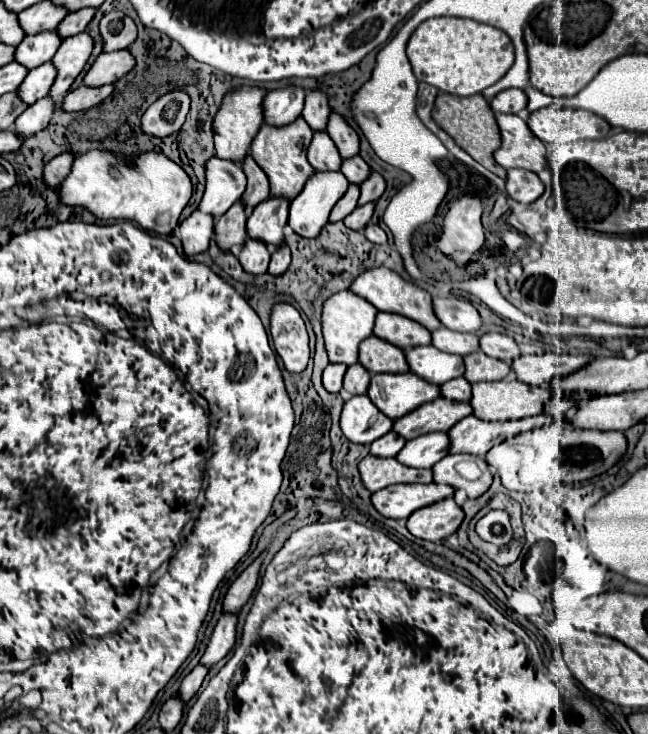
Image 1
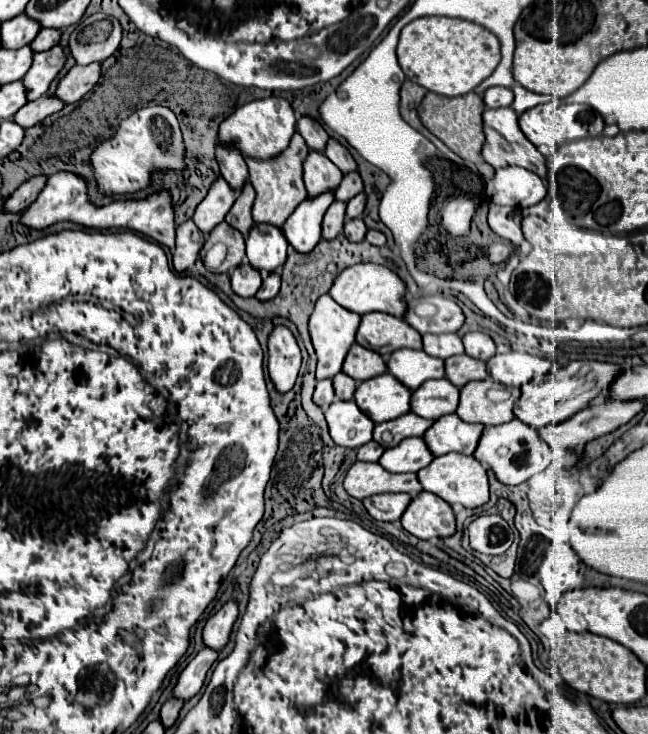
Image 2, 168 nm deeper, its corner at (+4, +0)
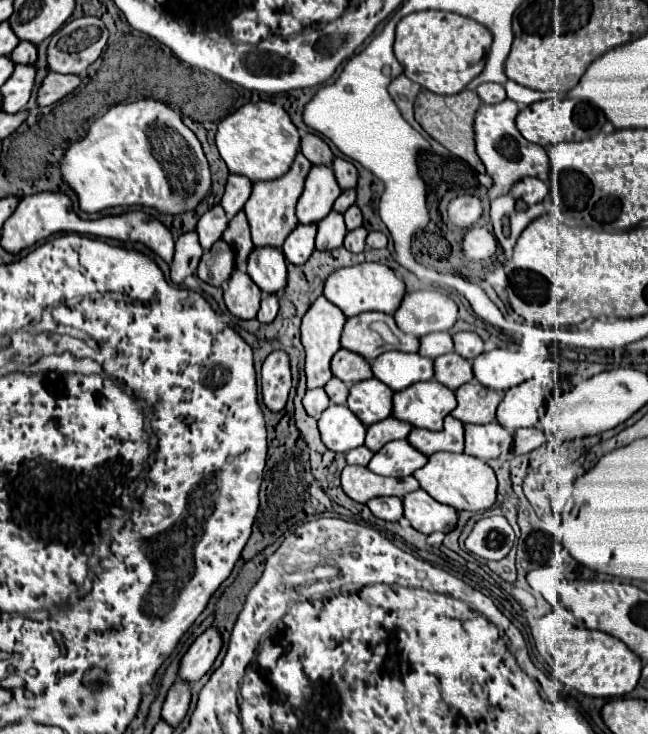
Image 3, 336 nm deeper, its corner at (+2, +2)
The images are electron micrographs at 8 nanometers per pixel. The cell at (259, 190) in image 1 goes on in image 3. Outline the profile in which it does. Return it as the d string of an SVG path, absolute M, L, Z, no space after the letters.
M244 212L236 214L234 220L230 220L228 230L224 232L222 240L234 250L234 266L238 268L248 254L252 252L252 240L250 240L250 230L248 230L248 220L244 218Z

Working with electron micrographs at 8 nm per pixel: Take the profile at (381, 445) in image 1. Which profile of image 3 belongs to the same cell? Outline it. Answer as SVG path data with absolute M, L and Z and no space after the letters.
M358 446L350 452L346 452L346 462L356 464L356 466L366 466L372 456L374 456L374 452L370 452L366 446Z

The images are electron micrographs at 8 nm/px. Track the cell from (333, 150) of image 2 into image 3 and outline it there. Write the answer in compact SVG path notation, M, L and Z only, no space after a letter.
M336 158L334 164L332 164L332 170L334 170L334 176L336 176L340 190L350 190L350 188L356 186L358 172L356 172L356 166L350 160Z

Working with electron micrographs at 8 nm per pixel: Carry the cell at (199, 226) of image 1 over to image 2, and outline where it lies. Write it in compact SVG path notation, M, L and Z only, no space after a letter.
M186 220L176 228L176 250L172 256L172 264L176 272L184 272L194 266L198 252L204 246L204 234L202 230L192 222Z

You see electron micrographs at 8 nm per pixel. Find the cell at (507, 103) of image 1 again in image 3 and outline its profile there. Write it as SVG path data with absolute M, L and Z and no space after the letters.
M486 82L486 84L480 84L476 88L478 96L482 102L486 104L498 104L500 100L506 98L506 90L500 86L500 84L492 84L492 82Z

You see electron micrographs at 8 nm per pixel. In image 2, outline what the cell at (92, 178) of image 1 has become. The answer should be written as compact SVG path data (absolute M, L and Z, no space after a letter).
M56 172L48 178L48 184L40 192L40 196L26 208L22 214L22 224L34 230L48 228L54 222L70 220L76 224L82 224L86 228L124 228L132 232L140 232L168 248L174 248L176 238L176 224L174 224L174 206L172 196L168 190L160 190L156 194L150 194L144 200L114 200L106 206L96 206L88 198L88 182L74 174L74 172Z

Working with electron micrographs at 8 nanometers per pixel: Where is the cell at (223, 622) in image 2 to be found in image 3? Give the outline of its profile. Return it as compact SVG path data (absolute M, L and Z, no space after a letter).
M208 628L202 636L198 636L192 646L186 650L186 654L180 660L178 668L178 680L184 680L188 684L194 684L200 680L214 664L218 652L222 646L222 638L216 628Z

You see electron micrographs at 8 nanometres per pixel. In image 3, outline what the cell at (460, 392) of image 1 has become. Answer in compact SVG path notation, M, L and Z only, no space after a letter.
M436 380L416 382L412 388L394 392L392 414L396 420L408 422L414 428L440 430L442 420L456 408L454 392Z

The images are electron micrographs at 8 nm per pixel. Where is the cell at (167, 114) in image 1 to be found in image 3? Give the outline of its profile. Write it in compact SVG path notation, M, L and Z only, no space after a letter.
M152 98L116 104L106 114L98 116L90 124L86 136L66 148L60 160L60 174L62 182L76 192L78 206L86 214L96 214L114 206L148 206L160 214L178 216L196 210L212 186L210 166L196 134L182 122L178 112Z

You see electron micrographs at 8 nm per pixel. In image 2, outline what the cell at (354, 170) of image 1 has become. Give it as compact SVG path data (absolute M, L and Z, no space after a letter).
M348 172L348 174L344 174L340 186L336 188L336 200L348 202L350 198L354 198L362 190L364 190L364 182L362 182L360 174L358 172Z

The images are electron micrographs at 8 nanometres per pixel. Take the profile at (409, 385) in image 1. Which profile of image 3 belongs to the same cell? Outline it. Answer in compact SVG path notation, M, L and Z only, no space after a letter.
M376 378L362 380L352 384L346 406L358 416L364 426L370 426L390 416L392 394L394 392Z

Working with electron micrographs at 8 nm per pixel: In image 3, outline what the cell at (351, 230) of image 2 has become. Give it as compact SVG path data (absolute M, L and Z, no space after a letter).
M356 228L346 234L344 238L344 248L350 250L352 254L360 254L366 248L366 228Z

